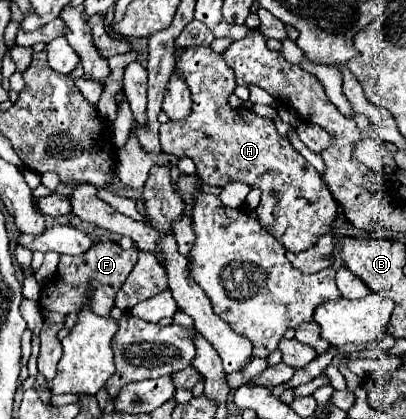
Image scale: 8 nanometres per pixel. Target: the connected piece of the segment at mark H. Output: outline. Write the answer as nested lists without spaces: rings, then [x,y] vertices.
[[[190,46],[180,56],[176,72],[184,78],[192,94],[192,114],[178,122],[160,124],[162,152],[192,158],[200,180],[210,186],[240,180],[252,188],[260,188],[262,200],[256,214],[262,228],[268,228],[290,252],[302,252],[314,246],[332,228],[338,210],[316,168],[292,148],[286,136],[278,134],[272,120],[256,116],[244,106],[232,108],[228,104],[228,96],[237,84],[222,54],[206,46]]]

